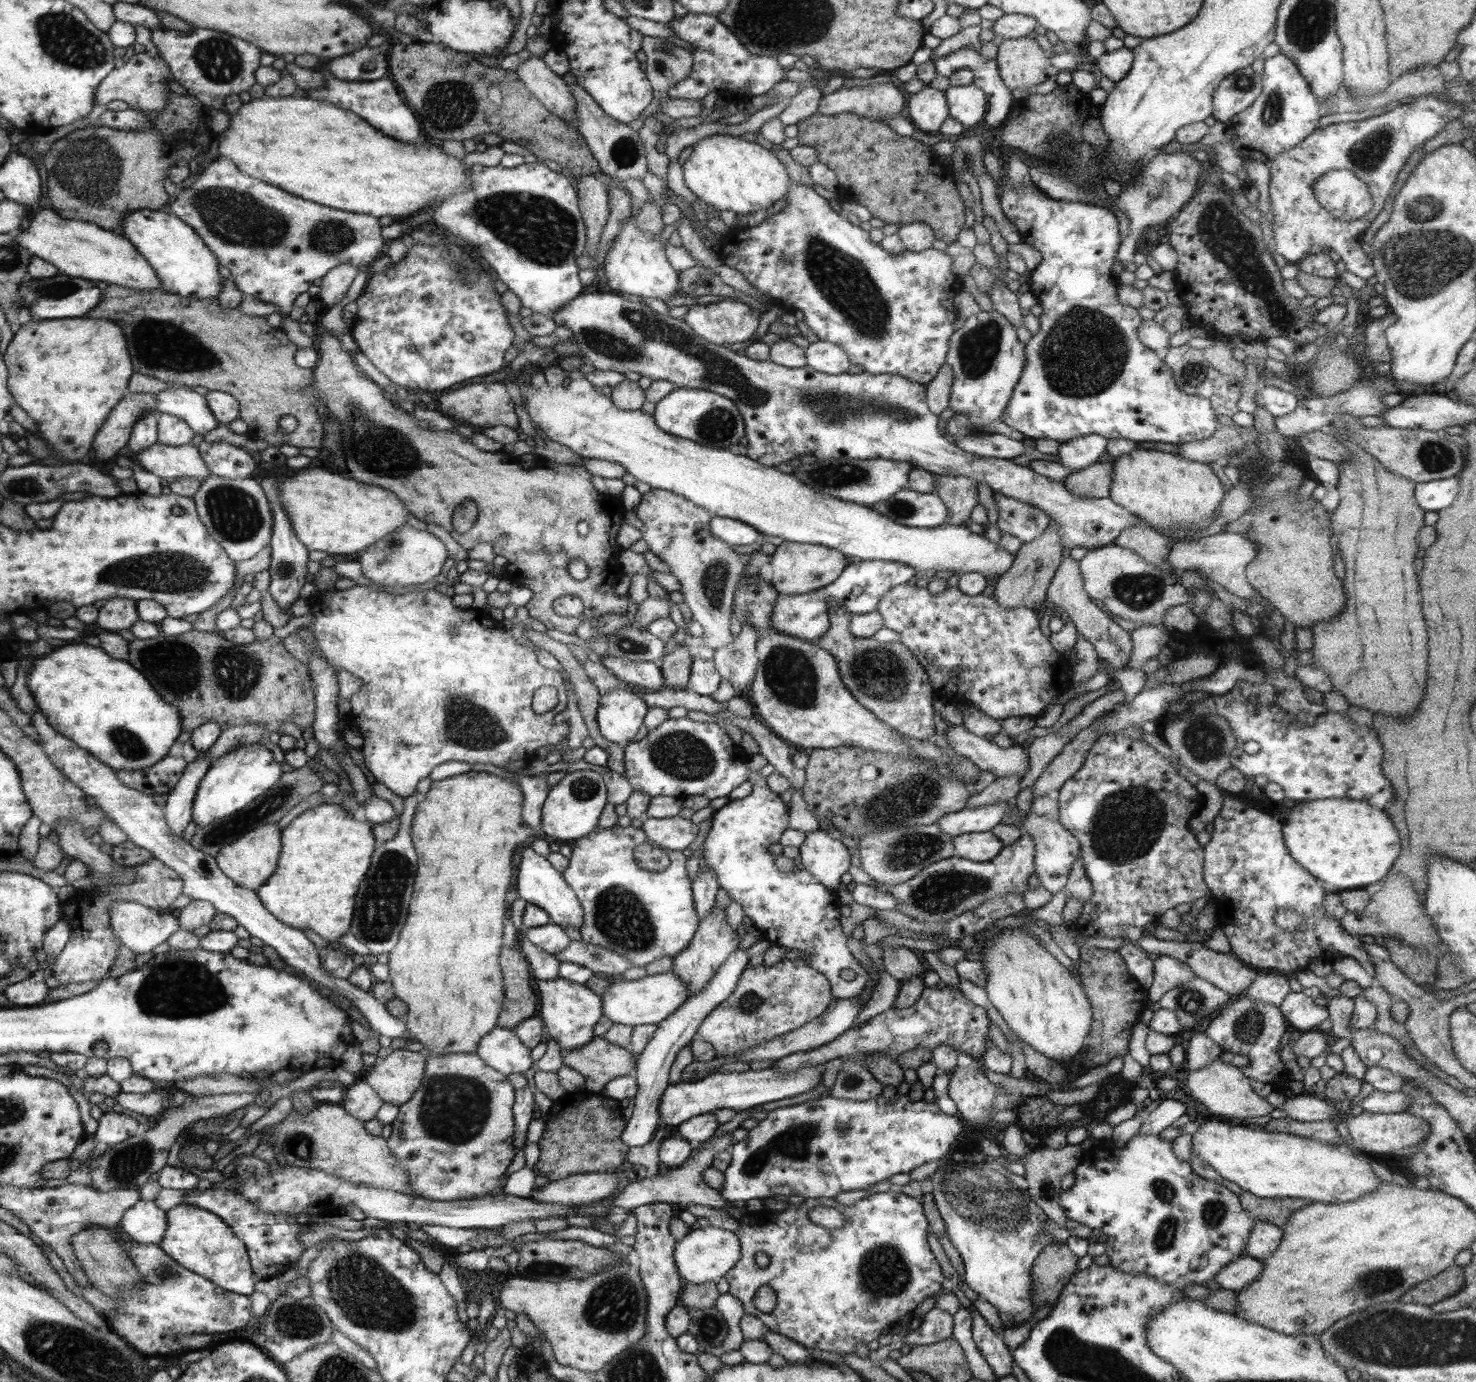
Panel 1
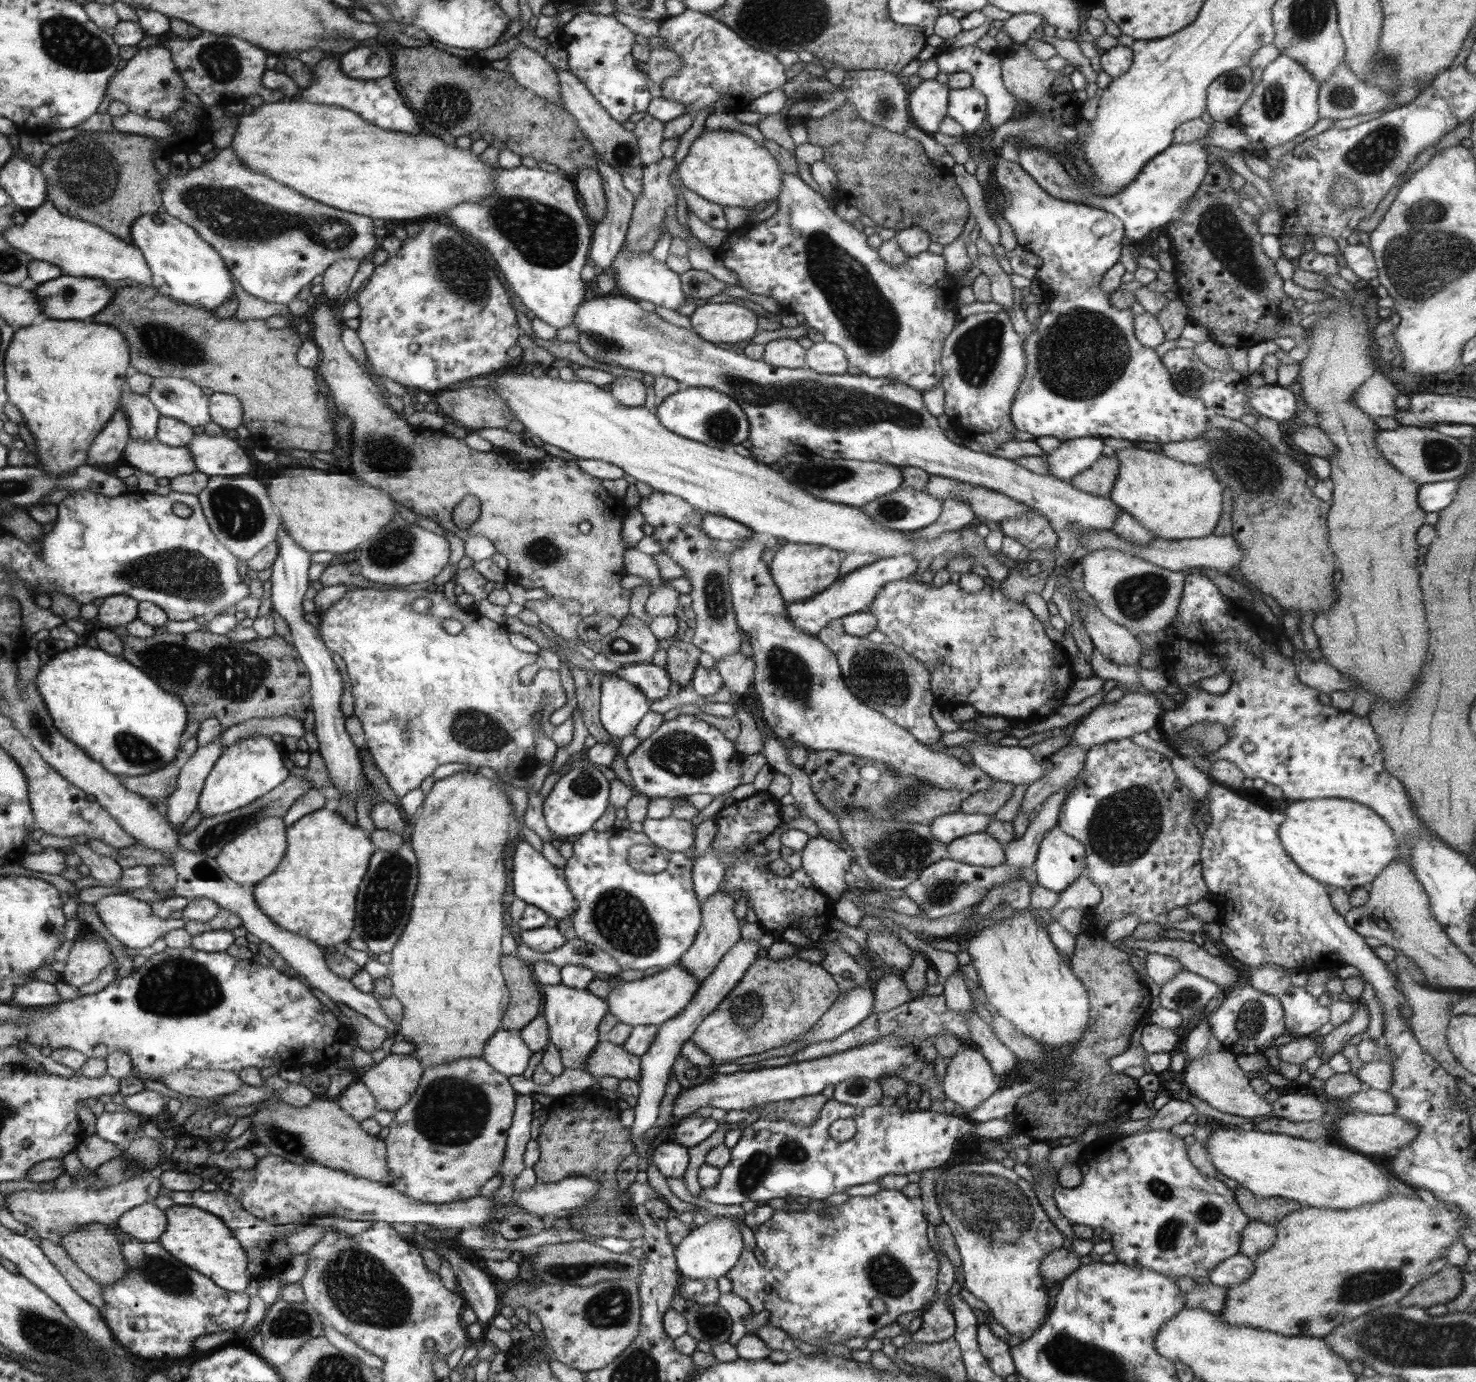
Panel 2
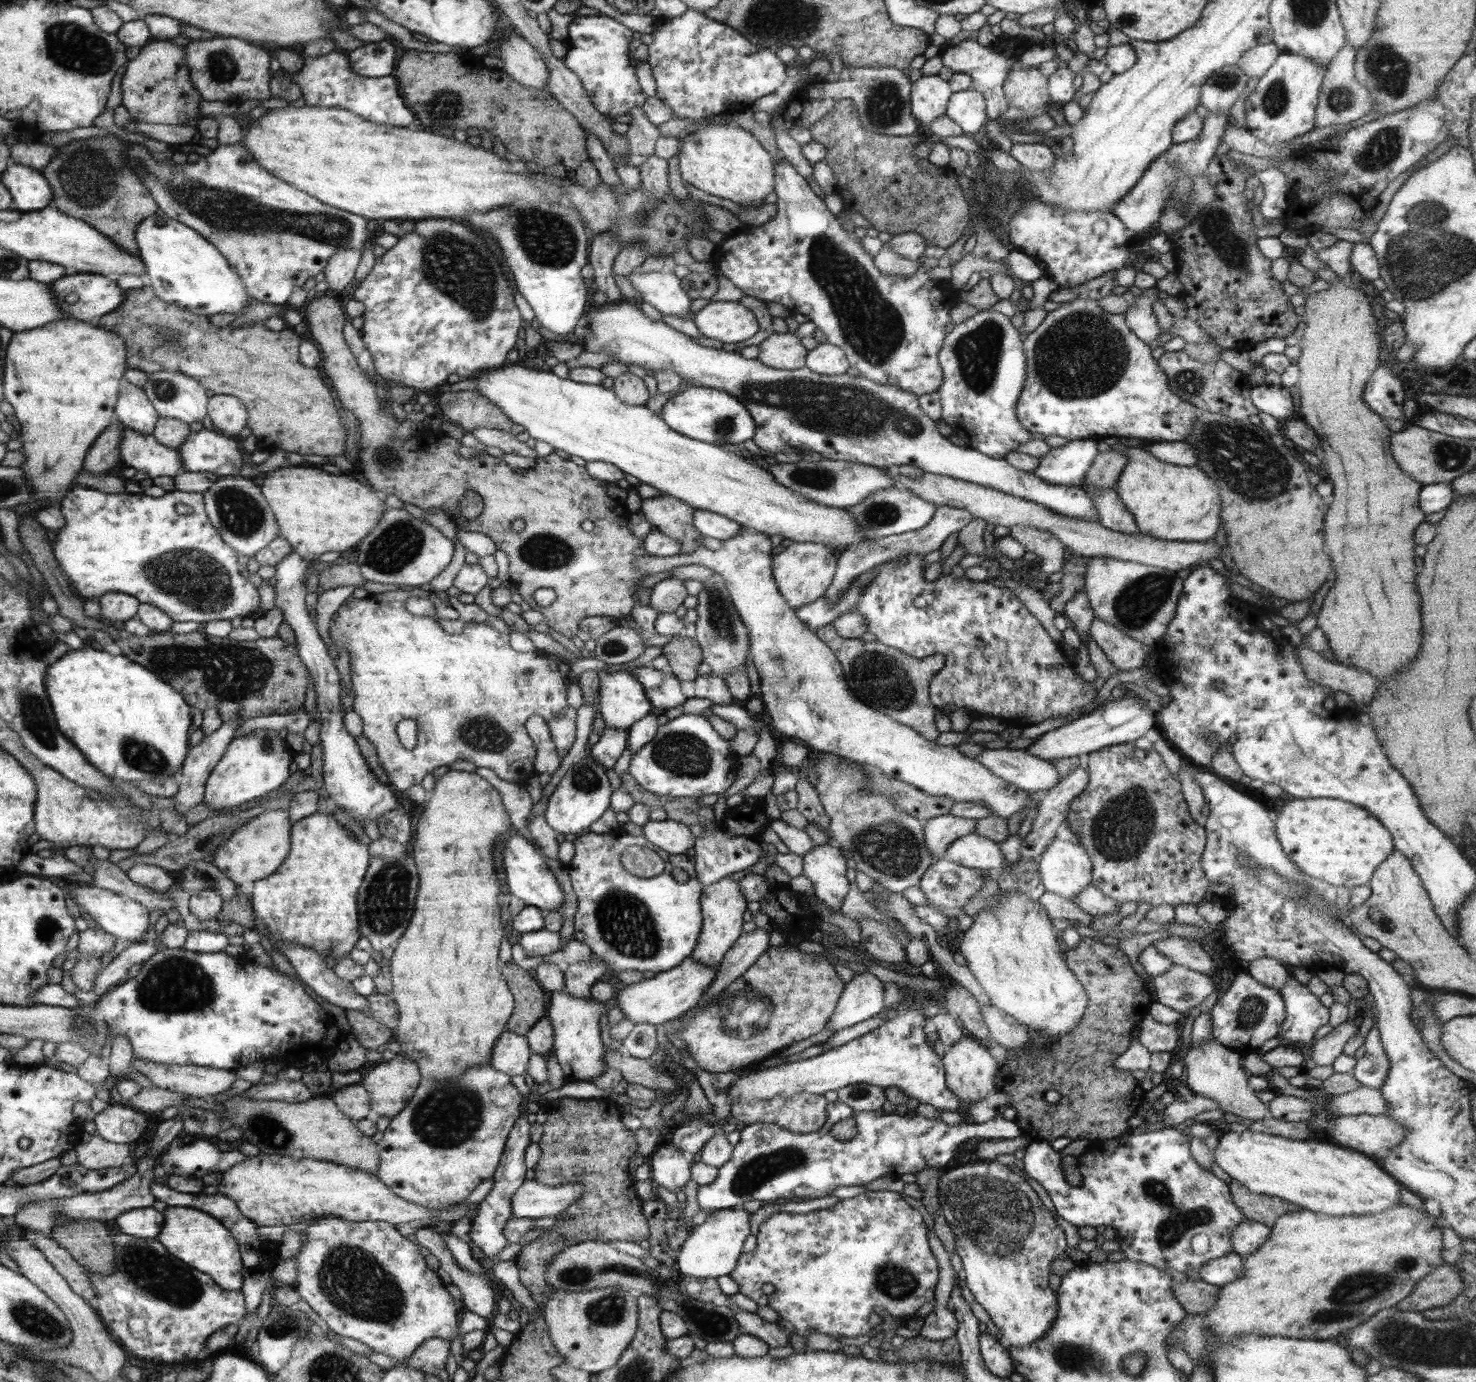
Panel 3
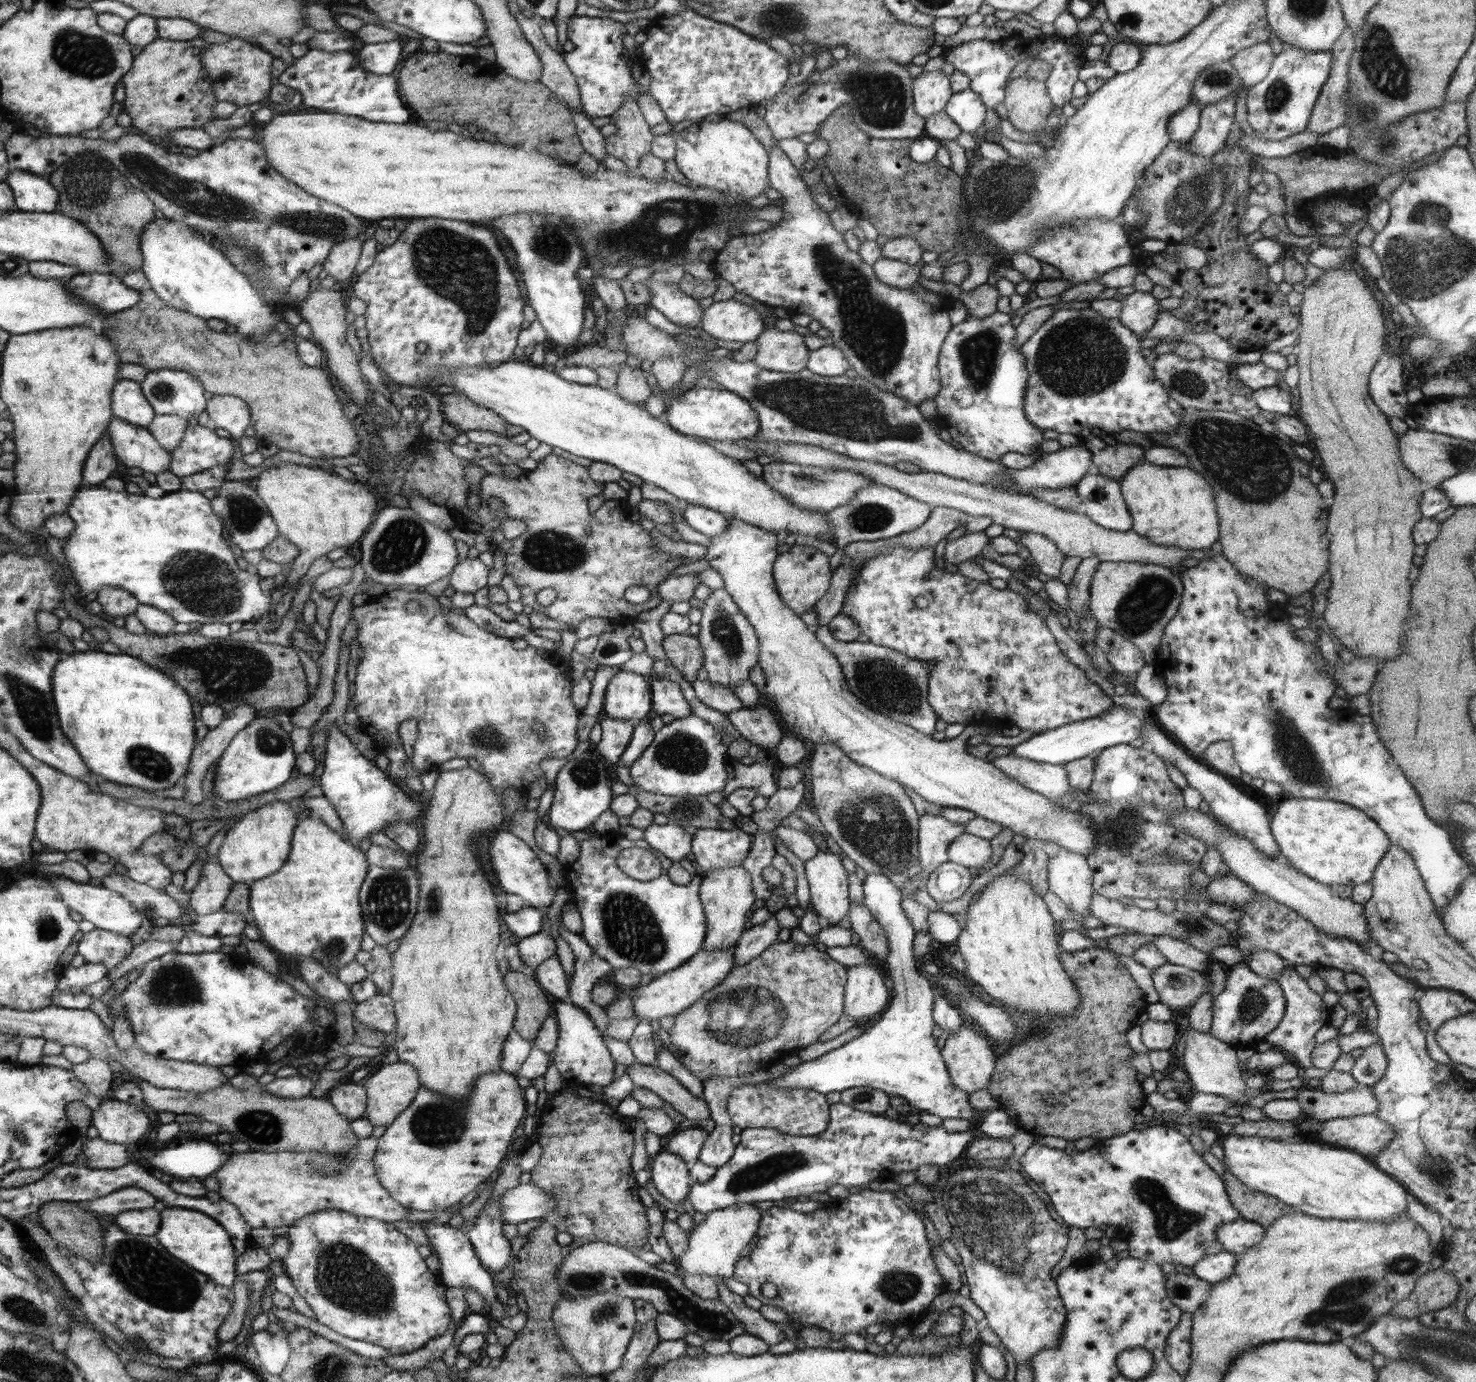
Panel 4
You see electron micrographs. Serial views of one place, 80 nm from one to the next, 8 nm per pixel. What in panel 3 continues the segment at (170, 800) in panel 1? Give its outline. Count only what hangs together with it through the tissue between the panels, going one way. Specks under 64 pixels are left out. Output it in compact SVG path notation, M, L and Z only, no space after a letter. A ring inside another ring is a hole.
M228 720L223 725L204 737L192 747L182 769L178 792L173 796L174 810L184 815L187 810L203 802L205 784L210 773L223 757L228 745L235 737L235 732L244 720Z

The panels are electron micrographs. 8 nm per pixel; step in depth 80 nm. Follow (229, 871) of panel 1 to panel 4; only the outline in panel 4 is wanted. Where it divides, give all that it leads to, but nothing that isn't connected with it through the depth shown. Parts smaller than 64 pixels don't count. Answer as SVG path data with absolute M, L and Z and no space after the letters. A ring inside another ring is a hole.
M276 801L247 812L225 834L217 855L222 870L236 883L252 883L278 872L291 854L292 832L298 825L290 802Z

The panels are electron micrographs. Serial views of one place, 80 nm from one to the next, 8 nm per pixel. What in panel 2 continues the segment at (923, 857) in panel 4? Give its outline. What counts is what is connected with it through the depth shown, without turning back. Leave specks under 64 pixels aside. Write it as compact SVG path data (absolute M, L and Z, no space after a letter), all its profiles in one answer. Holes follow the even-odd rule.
M962 811L943 814L931 822L931 833L937 841L947 845L964 835L984 832L994 819L995 815L966 814Z

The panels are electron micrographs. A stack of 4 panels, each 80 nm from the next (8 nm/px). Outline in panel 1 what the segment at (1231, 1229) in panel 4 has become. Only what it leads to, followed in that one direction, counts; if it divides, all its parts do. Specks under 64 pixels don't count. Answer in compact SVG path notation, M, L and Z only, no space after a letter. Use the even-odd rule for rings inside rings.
M1255 1221L1246 1245L1246 1254L1252 1258L1268 1258L1280 1246L1283 1237L1282 1227L1269 1222Z

